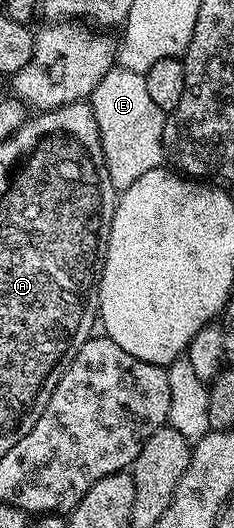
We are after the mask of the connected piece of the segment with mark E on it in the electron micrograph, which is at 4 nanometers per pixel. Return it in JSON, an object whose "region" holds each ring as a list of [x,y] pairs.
{"region":[[[114,67],[103,75],[91,98],[95,123],[103,143],[107,175],[118,191],[131,187],[139,175],[162,164],[161,140],[167,113],[150,98],[144,73]]]}

